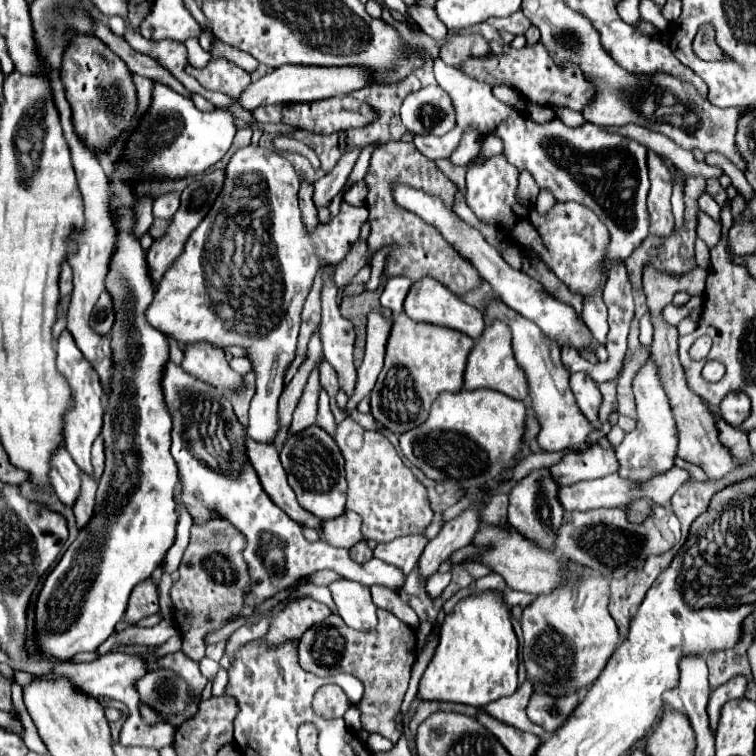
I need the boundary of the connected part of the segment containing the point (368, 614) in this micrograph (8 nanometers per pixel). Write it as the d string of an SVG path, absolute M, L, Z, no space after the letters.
M339 580L329 586L333 602L337 606L343 622L353 630L373 630L377 626L375 610L377 606L371 600L367 586L361 586L353 580Z

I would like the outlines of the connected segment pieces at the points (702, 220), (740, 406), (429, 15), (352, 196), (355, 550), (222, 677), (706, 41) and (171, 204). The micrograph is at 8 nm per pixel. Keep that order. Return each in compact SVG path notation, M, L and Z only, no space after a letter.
M699 212L699 230L697 230L697 236L707 244L707 248L713 248L719 240L721 240L721 224L713 222L707 214Z
M733 392L723 398L719 408L721 408L721 416L725 422L729 422L731 426L739 426L741 420L745 420L749 416L751 402L745 392Z
M415 6L415 8L409 8L411 16L419 22L421 30L425 34L429 34L433 40L443 40L447 36L447 30L445 30L445 24L437 18L437 12L433 8L427 8L427 6Z
M355 182L355 186L343 196L343 200L345 202L349 202L349 204L357 204L357 206L361 206L361 204L365 204L365 196L367 196L367 188L363 186L365 182Z
M367 540L357 542L357 546L351 546L351 548L349 548L349 554L351 554L351 558L357 560L357 562L367 562L367 560L373 558L373 550L369 550Z
M219 668L215 680L213 680L213 696L221 696L223 690L227 686L227 670L225 668Z
M701 28L699 34L695 36L695 42L693 42L693 50L699 58L703 60L717 60L717 58L723 58L719 46L715 44L715 38L713 38L713 30L711 28Z
M169 194L169 196L157 198L157 200L153 202L153 218L169 220L169 218L173 218L173 214L177 212L177 208L179 208L179 196Z

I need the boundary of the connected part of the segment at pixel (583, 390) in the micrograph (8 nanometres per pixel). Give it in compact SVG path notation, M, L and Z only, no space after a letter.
M575 372L571 374L569 378L569 384L571 384L571 390L577 398L577 406L579 410L591 420L591 424L595 428L599 428L599 422L597 422L597 410L601 406L601 392L597 388L597 384L583 372Z

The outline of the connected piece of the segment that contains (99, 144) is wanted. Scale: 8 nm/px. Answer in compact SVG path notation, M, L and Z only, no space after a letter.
M77 32L71 34L61 62L61 82L73 110L75 132L95 152L105 150L121 130L133 126L137 98L131 72L99 38Z

